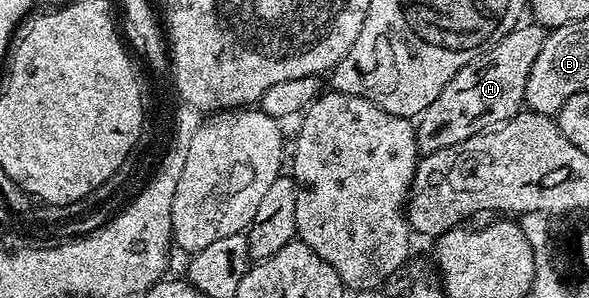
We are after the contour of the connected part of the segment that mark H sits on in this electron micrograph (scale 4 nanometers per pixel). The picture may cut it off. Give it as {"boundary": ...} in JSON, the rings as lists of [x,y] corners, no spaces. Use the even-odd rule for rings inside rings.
{"boundary":[[[516,25],[492,46],[492,62],[481,56],[466,64],[466,68],[459,70],[450,84],[438,92],[438,100],[422,111],[415,123],[416,148],[421,155],[438,152],[438,148],[450,148],[450,144],[462,144],[462,140],[470,140],[470,136],[500,126],[520,113],[530,68],[534,68],[534,60],[538,60],[546,37],[545,27],[524,25]]]}

